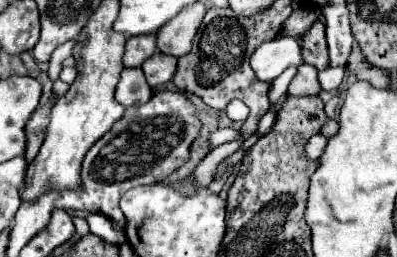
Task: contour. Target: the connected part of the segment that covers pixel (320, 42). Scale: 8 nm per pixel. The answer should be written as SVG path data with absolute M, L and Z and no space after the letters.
M315 21L315 25L309 29L309 33L305 33L303 41L301 41L301 49L303 49L303 61L321 69L329 67L329 49L327 49L327 41L325 41L325 25L321 21Z

